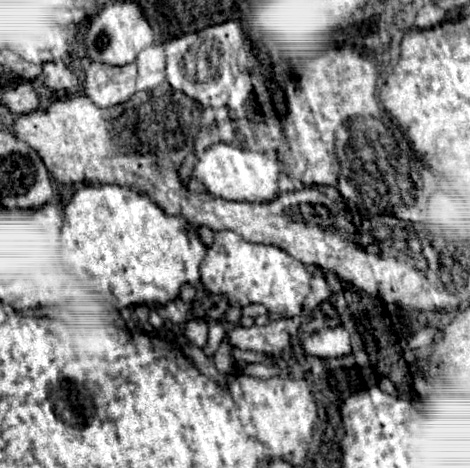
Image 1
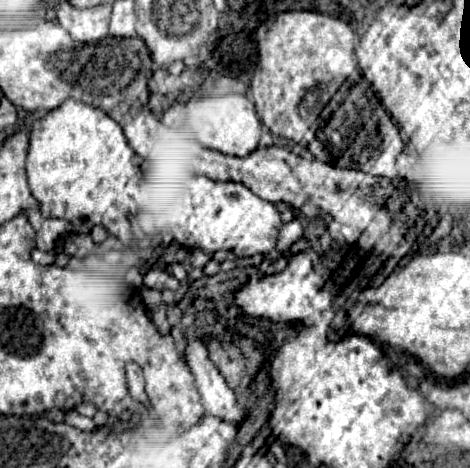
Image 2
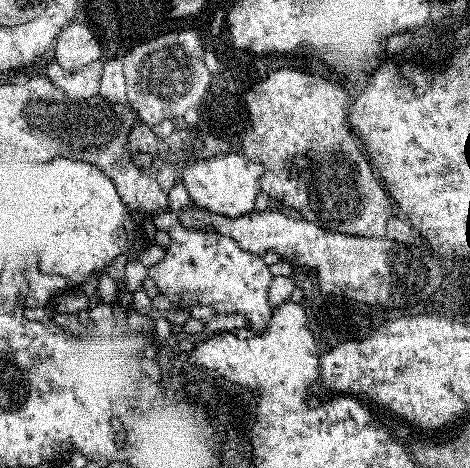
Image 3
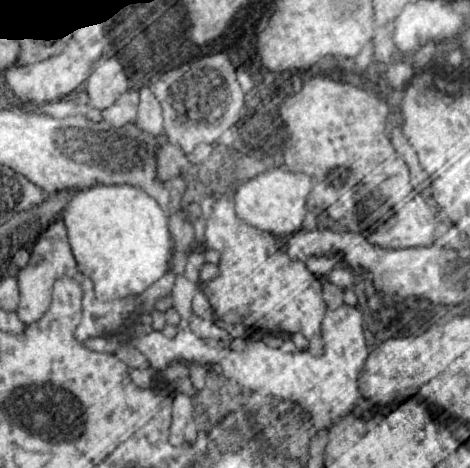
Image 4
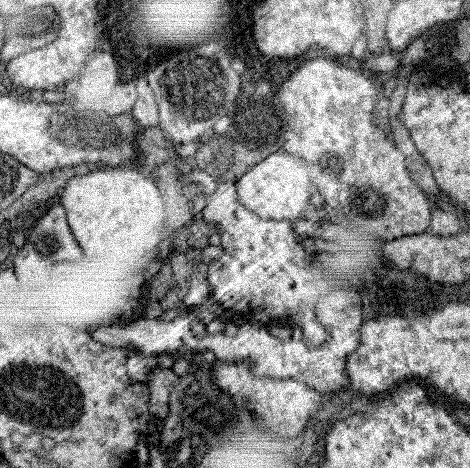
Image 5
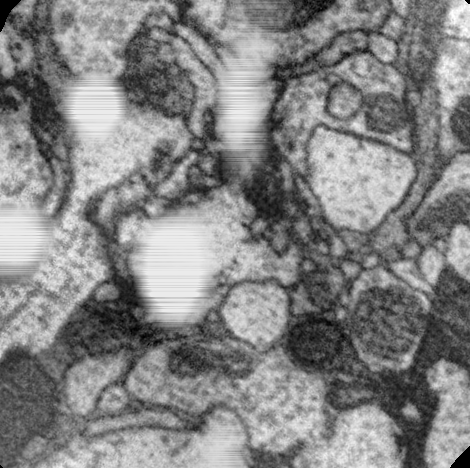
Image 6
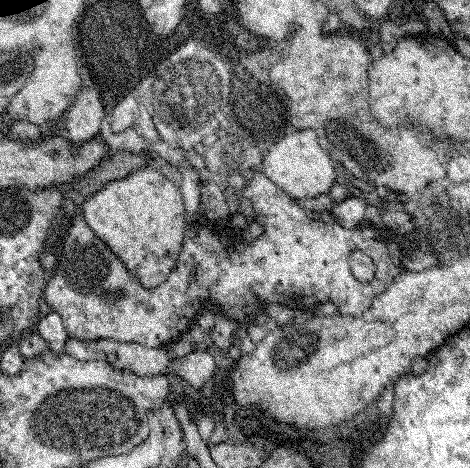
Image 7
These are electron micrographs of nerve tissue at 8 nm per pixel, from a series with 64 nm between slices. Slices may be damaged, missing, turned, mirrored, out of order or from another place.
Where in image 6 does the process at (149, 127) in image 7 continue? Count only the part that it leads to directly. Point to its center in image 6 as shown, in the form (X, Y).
(405, 269)

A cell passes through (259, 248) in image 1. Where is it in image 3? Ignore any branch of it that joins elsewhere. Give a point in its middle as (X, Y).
(201, 268)

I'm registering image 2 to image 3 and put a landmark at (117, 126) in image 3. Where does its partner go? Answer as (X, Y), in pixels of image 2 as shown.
(126, 69)

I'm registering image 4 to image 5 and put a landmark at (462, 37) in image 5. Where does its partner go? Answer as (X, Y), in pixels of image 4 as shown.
(465, 53)

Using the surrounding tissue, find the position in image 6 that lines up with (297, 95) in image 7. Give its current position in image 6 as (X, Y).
(293, 373)

